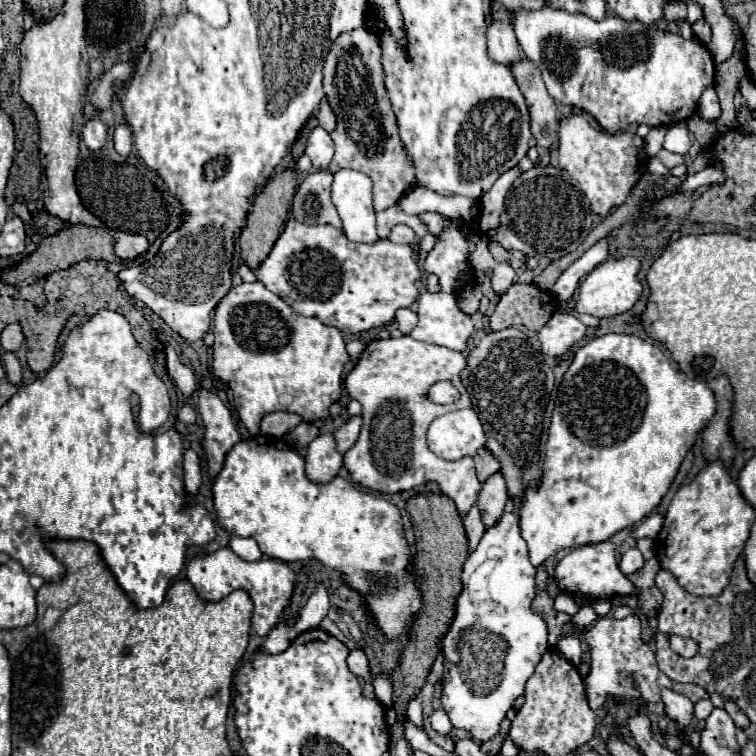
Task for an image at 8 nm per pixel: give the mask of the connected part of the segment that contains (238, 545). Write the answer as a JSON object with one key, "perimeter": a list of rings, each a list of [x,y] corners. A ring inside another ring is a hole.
{"perimeter":[[[229,537],[229,547],[233,549],[233,553],[237,553],[245,561],[259,561],[263,557],[261,551],[259,551],[259,547],[257,547],[257,543],[253,539]]]}

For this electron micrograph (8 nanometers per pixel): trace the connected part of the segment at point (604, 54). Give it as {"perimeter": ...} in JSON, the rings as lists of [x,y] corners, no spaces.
{"perimeter":[[[549,5],[541,7],[539,11],[525,11],[525,9],[517,9],[513,11],[513,29],[515,29],[515,37],[525,53],[527,59],[531,59],[543,73],[543,79],[545,79],[545,85],[551,93],[551,97],[563,105],[573,105],[573,107],[579,107],[579,109],[585,109],[587,113],[591,113],[597,123],[605,129],[605,131],[623,131],[627,129],[629,125],[633,123],[645,123],[649,127],[657,127],[657,125],[677,125],[681,121],[687,121],[689,117],[693,117],[697,113],[697,103],[699,103],[699,97],[703,95],[703,91],[707,87],[713,87],[713,77],[715,77],[715,63],[713,63],[713,57],[711,53],[705,49],[705,45],[701,45],[697,39],[683,39],[679,33],[671,33],[671,31],[655,31],[653,25],[643,25],[639,21],[623,21],[615,15],[609,15],[605,17],[603,21],[595,21],[587,15],[577,15],[577,13],[567,13],[567,11],[559,11],[559,9],[551,9]]]}

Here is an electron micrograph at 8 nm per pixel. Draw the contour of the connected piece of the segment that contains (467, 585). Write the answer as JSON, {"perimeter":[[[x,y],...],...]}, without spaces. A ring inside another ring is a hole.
{"perimeter":[[[503,513],[499,523],[485,531],[479,547],[467,557],[461,573],[463,589],[457,595],[455,617],[449,631],[441,639],[445,673],[441,679],[441,705],[449,715],[453,727],[465,729],[475,741],[491,741],[499,735],[499,725],[515,699],[523,695],[527,679],[533,675],[541,655],[549,649],[547,623],[541,615],[531,611],[535,597],[535,567],[527,557],[527,543],[519,531],[515,513]]]}

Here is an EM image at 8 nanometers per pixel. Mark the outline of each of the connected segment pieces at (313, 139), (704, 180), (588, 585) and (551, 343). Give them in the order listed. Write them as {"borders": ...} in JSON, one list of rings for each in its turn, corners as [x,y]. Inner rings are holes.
{"borders":[[[[311,129],[305,143],[305,155],[309,155],[315,169],[327,169],[333,159],[333,141],[325,129]]],[[[709,165],[703,171],[699,171],[695,175],[689,175],[687,181],[679,187],[679,191],[695,191],[701,185],[723,185],[725,179],[727,179],[725,171],[719,165],[715,165],[715,167]]],[[[609,541],[597,543],[597,545],[585,545],[581,549],[571,551],[569,555],[565,555],[559,561],[557,569],[555,569],[555,579],[561,587],[561,591],[565,591],[565,593],[583,593],[589,601],[607,599],[611,595],[635,595],[637,589],[619,571],[611,545],[613,543],[609,543]]],[[[553,315],[549,323],[537,333],[541,341],[541,351],[549,357],[559,357],[567,353],[575,343],[585,337],[587,327],[575,315]]]]}

